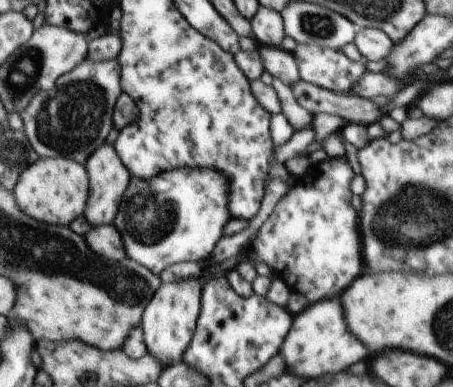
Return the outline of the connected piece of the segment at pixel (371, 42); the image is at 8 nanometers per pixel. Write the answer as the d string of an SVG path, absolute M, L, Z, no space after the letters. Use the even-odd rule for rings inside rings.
M360 28L354 44L363 57L371 61L387 59L395 46L394 41L379 28Z

